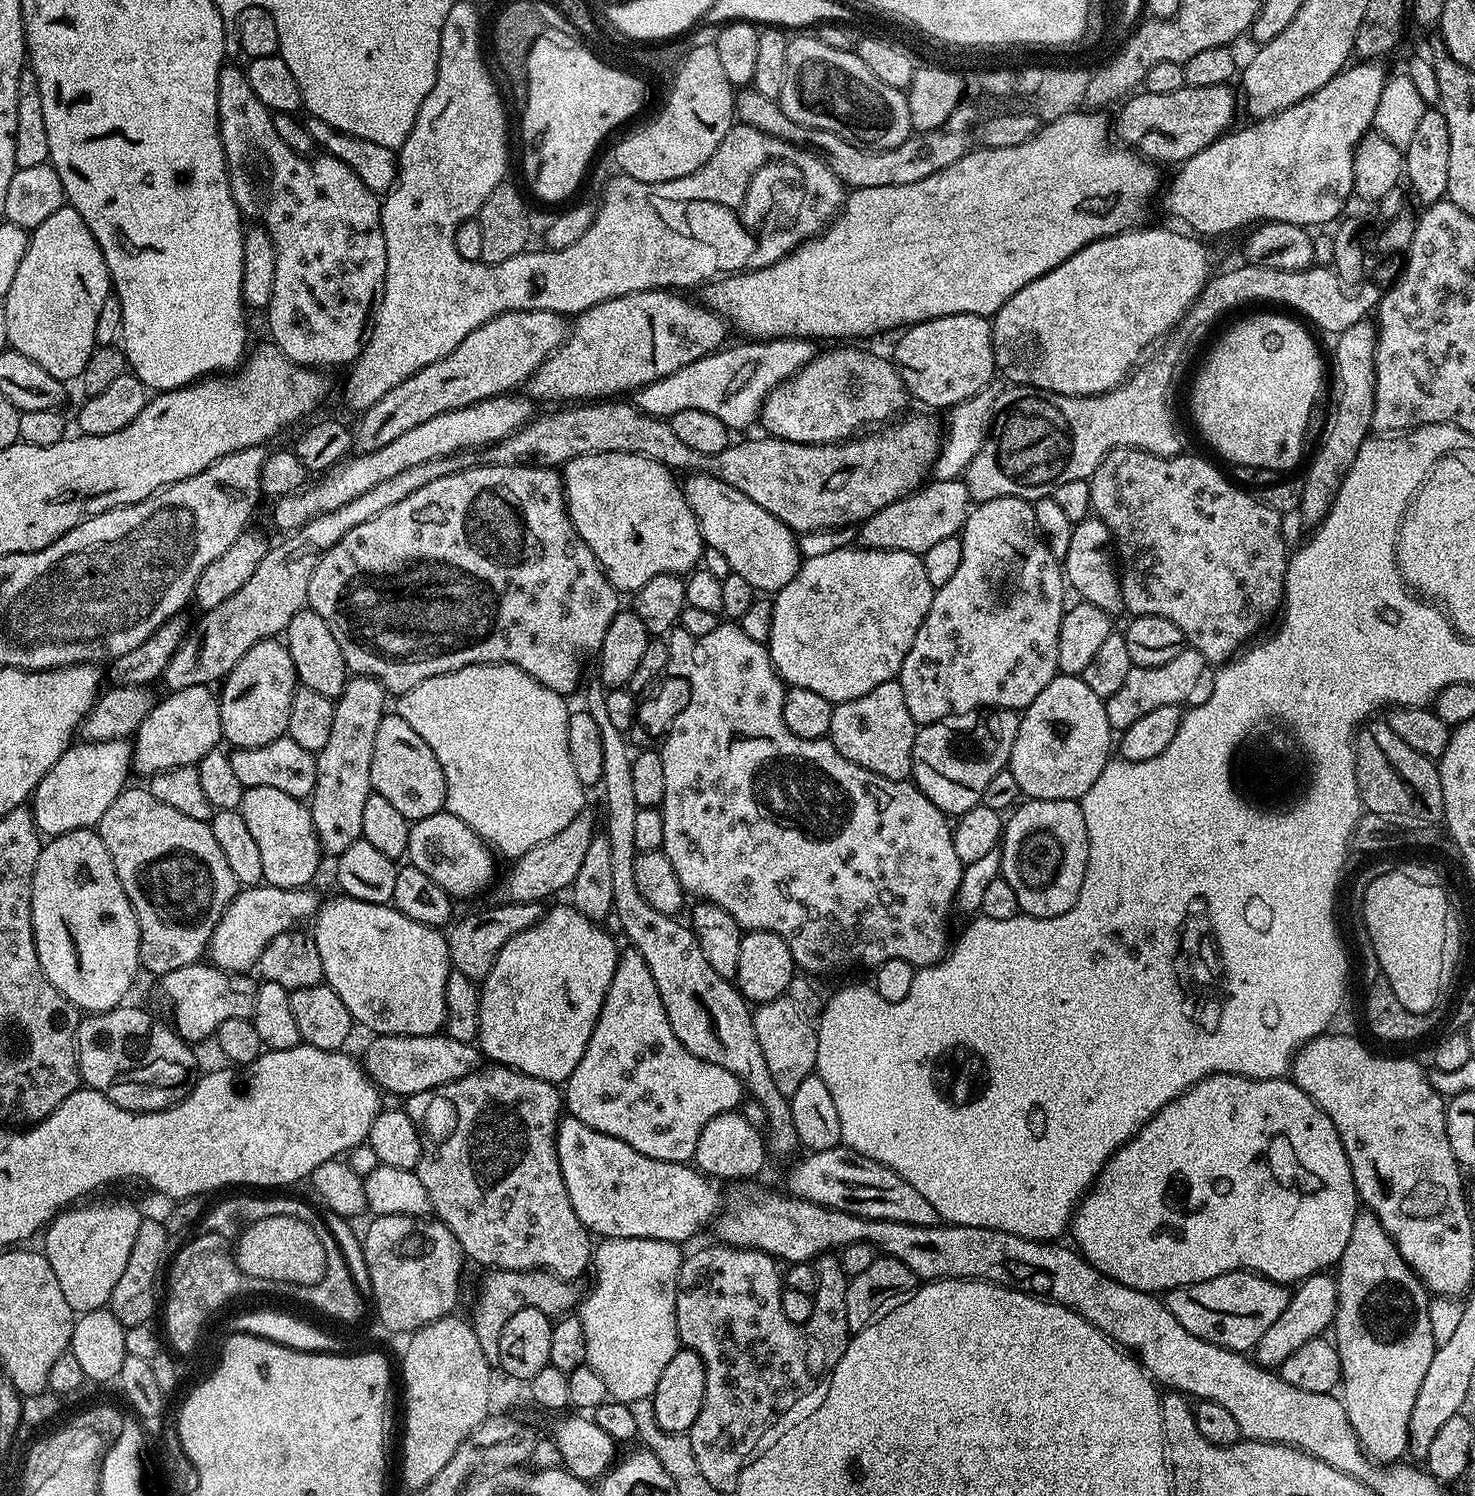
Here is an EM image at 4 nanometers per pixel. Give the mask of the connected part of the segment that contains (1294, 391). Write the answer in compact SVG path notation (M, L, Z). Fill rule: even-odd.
M1264 310L1261 316L1248 316L1238 321L1213 346L1212 353L1204 360L1204 372L1198 373L1192 384L1188 404L1192 407L1192 420L1201 438L1218 455L1225 456L1229 465L1272 468L1280 474L1283 468L1294 467L1304 452L1308 419L1320 396L1320 387L1326 384L1326 360L1320 357L1315 338L1299 319L1291 315L1277 316L1274 312L1277 311Z

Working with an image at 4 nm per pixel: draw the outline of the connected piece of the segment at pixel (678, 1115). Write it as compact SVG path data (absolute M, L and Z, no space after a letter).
M627 951L619 953L614 978L602 1002L594 1034L590 1034L590 1042L586 1046L586 1054L582 1054L582 1062L574 1066L574 1074L570 1074L563 1085L562 1100L566 1105L567 1115L586 1122L586 1126L602 1134L610 1134L610 1138L618 1138L634 1146L638 1154L682 1164L695 1157L698 1138L706 1122L723 1112L739 1109L746 1091L739 1078L730 1074L730 1070L722 1070L722 1066L714 1066L714 1062L706 1062L690 1054L690 1050L686 1050L686 1046L678 1042L662 1006L658 986L654 986L648 963L640 952Z

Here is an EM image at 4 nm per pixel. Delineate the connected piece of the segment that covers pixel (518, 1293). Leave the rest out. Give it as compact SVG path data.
M492 1270L487 1273L484 1285L480 1288L480 1301L470 1315L470 1323L474 1334L478 1334L478 1343L482 1346L482 1354L486 1354L486 1362L495 1365L500 1358L500 1339L502 1326L518 1314L523 1308L537 1308L550 1318L559 1318L571 1313L579 1305L582 1292L571 1280L559 1280L548 1272L505 1272Z

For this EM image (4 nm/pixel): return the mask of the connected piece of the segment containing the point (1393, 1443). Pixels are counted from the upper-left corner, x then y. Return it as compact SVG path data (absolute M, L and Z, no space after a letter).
M1367 1210L1361 1211L1357 1215L1354 1222L1354 1230L1350 1230L1350 1242L1346 1242L1346 1250L1342 1250L1342 1258L1335 1269L1334 1279L1336 1289L1338 1290L1336 1318L1334 1321L1334 1333L1336 1332L1334 1343L1340 1355L1340 1378L1342 1381L1342 1399L1344 1401L1344 1409L1346 1410L1346 1418L1350 1418L1350 1426L1354 1426L1361 1446L1364 1447L1364 1451L1368 1453L1373 1461L1399 1461L1403 1457L1400 1455L1403 1452L1407 1453L1409 1451L1408 1423L1410 1422L1410 1414L1414 1410L1414 1400L1418 1398L1418 1390L1422 1387L1422 1378L1426 1378L1426 1370L1430 1370L1430 1362L1434 1358L1437 1349L1434 1335L1431 1334L1430 1310L1428 1309L1430 1293L1425 1288L1424 1283L1417 1278L1412 1267L1404 1261L1402 1254L1398 1250L1398 1246L1392 1241L1390 1234L1386 1234L1382 1222L1378 1222L1378 1218Z

